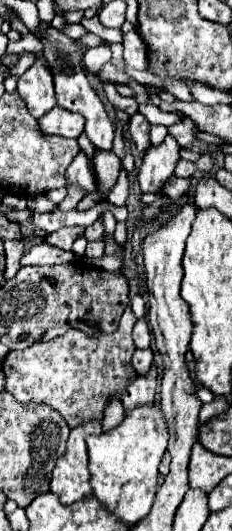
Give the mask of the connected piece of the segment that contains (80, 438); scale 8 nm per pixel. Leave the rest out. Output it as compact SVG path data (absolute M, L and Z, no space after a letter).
M92 422L86 426L82 424L70 432L66 452L58 458L52 470L50 490L60 496L62 504L72 504L92 494L88 454L86 454L86 442L84 442L90 430L100 430L100 424L98 422Z

